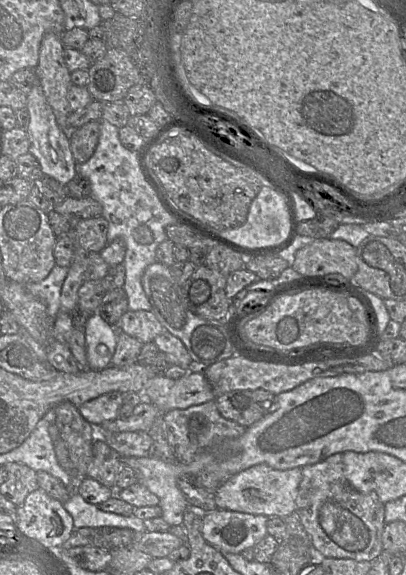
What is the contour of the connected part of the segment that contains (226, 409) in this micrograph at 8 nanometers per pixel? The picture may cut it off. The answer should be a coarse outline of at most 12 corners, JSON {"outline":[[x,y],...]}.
{"outline":[[250,390],[215,397],[222,417],[247,428],[264,413]]}

